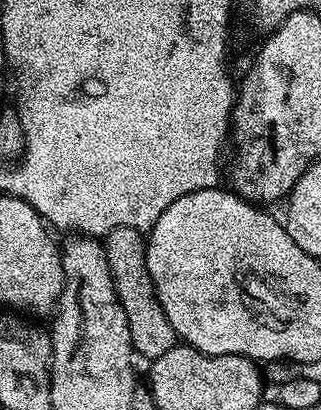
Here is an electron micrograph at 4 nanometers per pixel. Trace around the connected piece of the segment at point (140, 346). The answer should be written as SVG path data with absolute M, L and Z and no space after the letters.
M116 227L111 233L105 234L106 257L110 261L110 270L114 280L114 290L124 307L124 315L128 315L128 331L134 344L135 354L139 358L153 359L164 355L164 351L172 351L172 347L179 344L180 338L176 331L172 331L172 323L168 323L168 315L164 315L164 307L160 305L160 299L154 290L152 275L148 275L146 266L146 237L143 230L132 227Z

